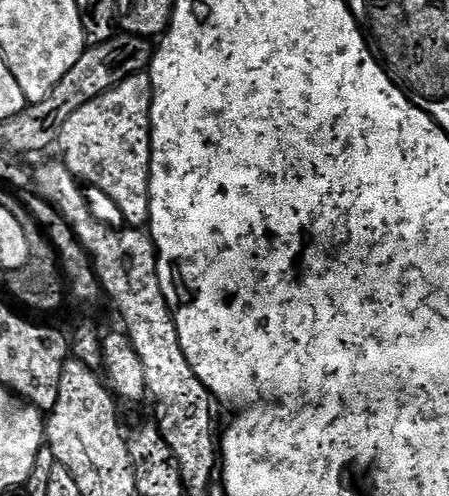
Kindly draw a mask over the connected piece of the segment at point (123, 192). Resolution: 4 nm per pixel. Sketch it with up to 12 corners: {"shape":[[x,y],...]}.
{"shape":[[131,75],[57,131],[61,162],[142,228],[151,81]]}

